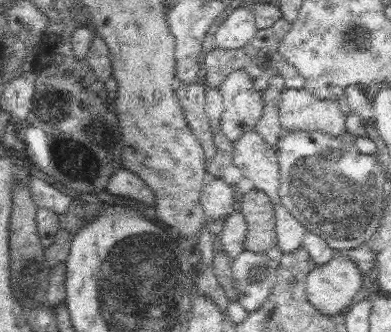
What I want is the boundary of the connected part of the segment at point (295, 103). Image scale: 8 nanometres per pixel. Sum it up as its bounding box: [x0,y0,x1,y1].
[279,88,345,136]

